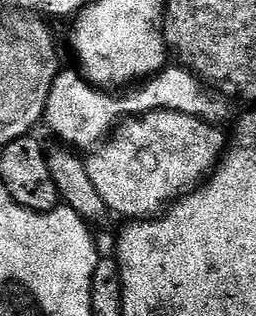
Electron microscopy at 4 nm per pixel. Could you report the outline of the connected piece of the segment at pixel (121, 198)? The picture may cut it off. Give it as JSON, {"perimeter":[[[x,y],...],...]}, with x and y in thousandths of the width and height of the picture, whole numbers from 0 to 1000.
{"perimeter":[[[652,345],[551,358],[539,370],[496,370],[410,456],[371,468],[332,500],[344,566],[359,566],[391,630],[406,630],[434,677],[465,674],[469,684],[492,687],[488,693],[598,690],[668,642],[723,623],[730,611],[754,611],[848,535],[852,513],[891,468],[887,424],[879,434],[852,408],[863,405],[848,392],[793,383],[785,370]]]}

